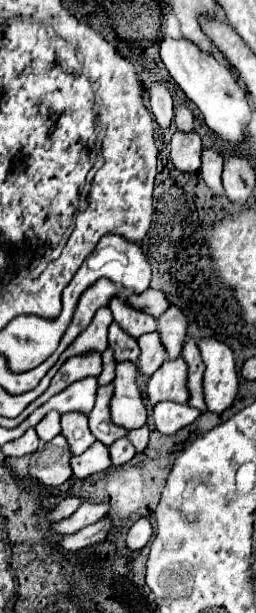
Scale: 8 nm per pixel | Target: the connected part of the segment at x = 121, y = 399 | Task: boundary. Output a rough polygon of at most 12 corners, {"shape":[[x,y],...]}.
{"shape":[[119,362],[109,402],[113,424],[129,430],[147,422],[135,364]]}

